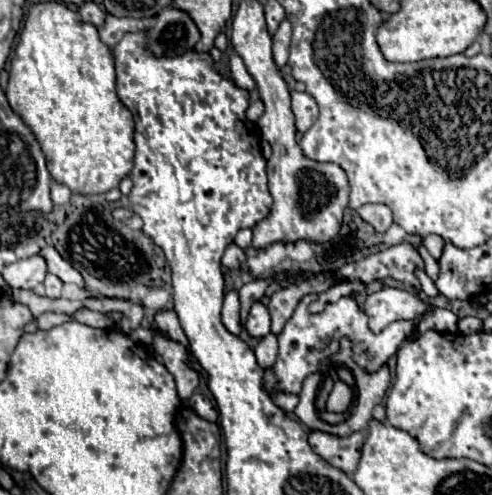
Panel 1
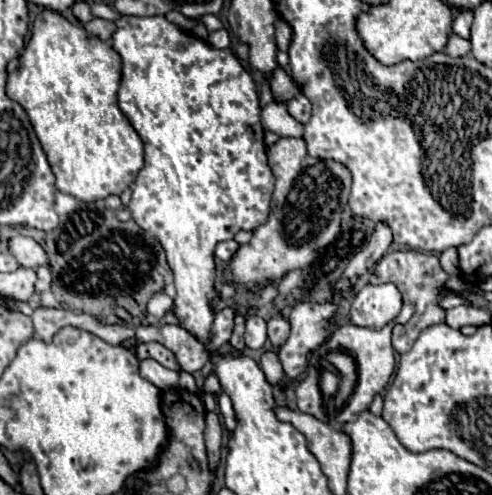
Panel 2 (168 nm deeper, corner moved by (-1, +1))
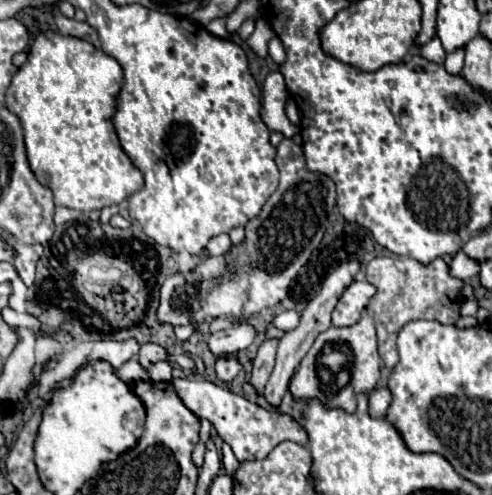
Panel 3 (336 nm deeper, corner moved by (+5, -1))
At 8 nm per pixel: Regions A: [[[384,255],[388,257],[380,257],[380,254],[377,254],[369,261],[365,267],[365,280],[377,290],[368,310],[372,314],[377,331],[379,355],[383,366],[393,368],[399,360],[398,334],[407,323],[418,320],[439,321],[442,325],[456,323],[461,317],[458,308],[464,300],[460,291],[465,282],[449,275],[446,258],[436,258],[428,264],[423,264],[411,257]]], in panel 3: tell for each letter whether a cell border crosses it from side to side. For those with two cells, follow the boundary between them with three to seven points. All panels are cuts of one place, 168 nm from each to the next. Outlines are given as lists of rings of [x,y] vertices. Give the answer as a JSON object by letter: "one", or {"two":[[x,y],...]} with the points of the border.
{"A":"one"}

